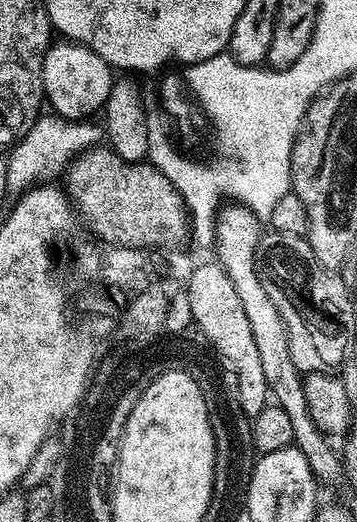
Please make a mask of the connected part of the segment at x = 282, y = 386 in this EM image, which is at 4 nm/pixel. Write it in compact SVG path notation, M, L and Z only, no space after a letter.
M240 203L224 204L215 214L213 250L215 249L216 255L219 256L216 257L217 264L223 268L225 275L229 275L229 279L233 279L233 287L237 291L237 296L241 298L241 307L245 310L245 316L249 318L249 328L253 331L253 344L257 347L257 352L261 358L261 368L267 380L270 396L273 398L274 404L281 407L281 411L286 411L289 414L293 426L294 448L299 449L305 455L305 459L312 471L315 472L316 478L335 477L338 473L340 476L340 454L338 452L331 453L330 447L327 446L329 444L328 438L319 430L317 423L313 423L313 419L309 415L309 405L305 403L303 391L303 377L291 358L291 340L287 334L285 323L281 319L281 311L277 311L273 299L269 299L269 295L265 295L265 287L261 287L259 268L255 266L255 252L261 236L259 226L261 226L261 221L256 217L253 210Z

